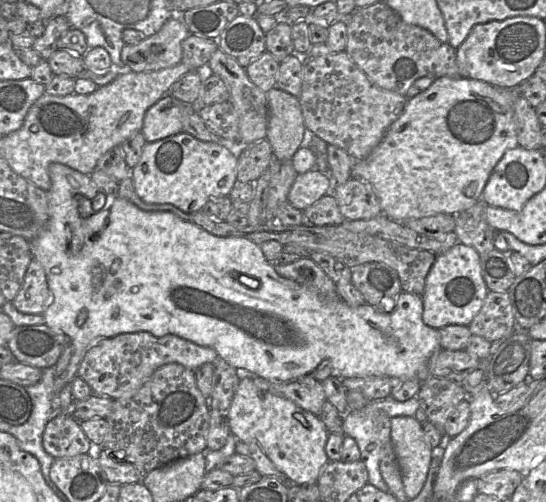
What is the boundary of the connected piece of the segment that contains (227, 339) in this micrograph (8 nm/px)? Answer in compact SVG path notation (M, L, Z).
M52 163L49 167L51 188L48 194L49 220L39 235L30 242L32 257L36 258L44 267L49 288L51 303L43 313L44 324L56 333L63 334L72 345L72 356L65 371L55 379L55 392L70 384L78 376L79 365L86 352L99 340L111 338L122 333L149 332L156 337L168 334L176 335L197 345L214 349L219 358L240 370L241 373L259 376L268 380L291 381L301 377L311 377L319 382L327 378L363 378L370 376L391 377L396 381L417 378L421 382L430 375L428 361L433 354L441 350L440 333L437 329L427 326L422 320L423 301L421 296L402 291L392 312L383 313L365 303L358 307L350 307L341 298L324 299L295 281L280 276L274 264L266 260L261 246L244 237L220 237L211 234L191 221L186 221L170 211L144 211L132 202L116 197L108 210L95 212L83 218L78 210L75 196L82 195L87 199L94 199L100 192L90 175L83 174L61 163Z

